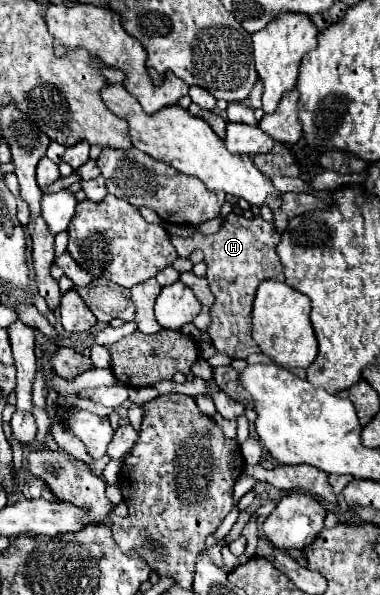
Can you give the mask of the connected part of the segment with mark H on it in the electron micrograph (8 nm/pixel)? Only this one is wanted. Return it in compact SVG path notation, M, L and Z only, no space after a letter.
M230 213L224 219L220 231L214 235L202 235L196 231L190 237L170 235L170 241L176 247L178 257L190 257L190 253L196 251L196 247L204 251L204 263L208 265L206 279L208 279L210 291L216 297L210 311L212 323L208 327L208 333L214 341L216 351L232 359L246 359L252 353L260 353L260 347L256 345L250 333L252 301L262 281L266 279L284 281L284 267L280 263L280 257L276 255L280 233L274 227L274 223L268 223L262 217L248 219L244 215Z

